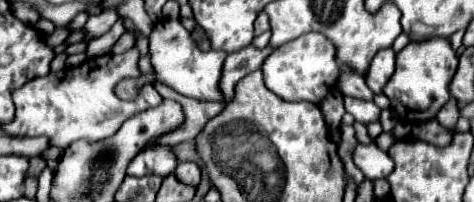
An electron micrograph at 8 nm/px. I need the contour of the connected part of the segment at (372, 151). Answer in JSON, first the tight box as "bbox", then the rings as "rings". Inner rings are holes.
{"bbox":[352,143,394,179],"rings":[[[360,143],[354,149],[352,159],[360,167],[364,177],[368,177],[368,179],[384,179],[384,177],[388,177],[390,169],[394,169],[394,161],[376,143],[370,143],[370,145]]]}

